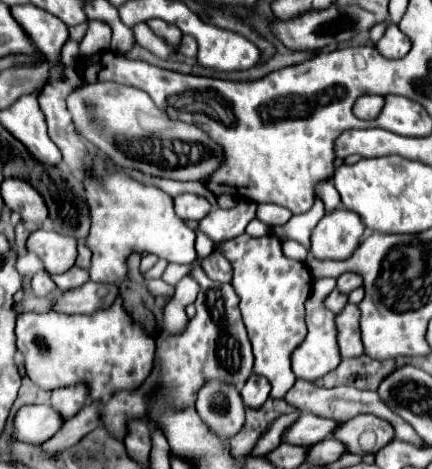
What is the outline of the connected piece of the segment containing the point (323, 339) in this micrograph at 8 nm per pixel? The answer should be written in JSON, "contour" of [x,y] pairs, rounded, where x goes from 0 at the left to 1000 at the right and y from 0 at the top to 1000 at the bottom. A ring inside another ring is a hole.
{"contour":[[[757,593],[757,597],[729,597],[725,601],[725,618],[720,631],[706,644],[706,661],[711,661],[711,699],[715,712],[706,721],[706,729],[678,751],[678,793],[688,806],[706,806],[729,814],[734,806],[762,797],[766,789],[775,789],[789,772],[789,755],[785,755],[785,738],[780,738],[780,695],[775,695],[775,670],[752,657],[752,635],[771,623],[775,614],[775,597]]]}

